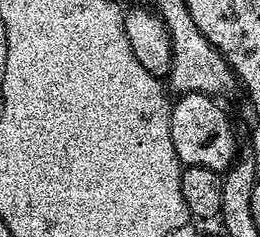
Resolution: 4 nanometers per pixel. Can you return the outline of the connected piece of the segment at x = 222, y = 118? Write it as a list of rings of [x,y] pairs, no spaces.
[[[184,94],[173,99],[172,105],[170,107],[170,127],[172,128],[172,148],[176,148],[176,156],[178,161],[182,163],[183,167],[187,166],[199,166],[200,168],[212,168],[213,170],[219,172],[225,172],[229,166],[232,165],[236,157],[236,149],[234,150],[234,145],[237,144],[238,138],[234,135],[234,126],[230,123],[230,118],[228,115],[222,111],[221,101],[215,100],[211,95],[208,94]]]

